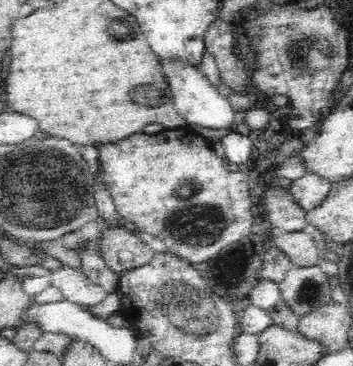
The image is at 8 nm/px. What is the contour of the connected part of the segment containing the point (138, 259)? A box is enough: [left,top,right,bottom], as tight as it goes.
[97,226,156,277]

